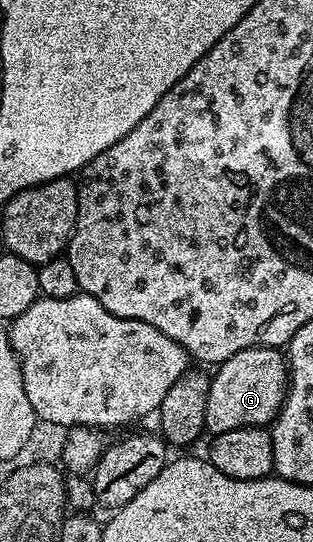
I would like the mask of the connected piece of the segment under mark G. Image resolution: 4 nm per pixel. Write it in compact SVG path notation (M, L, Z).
M252 345L231 355L231 359L216 366L212 374L207 395L206 430L216 435L239 427L268 426L277 418L277 412L285 402L288 384L289 366L280 348Z

